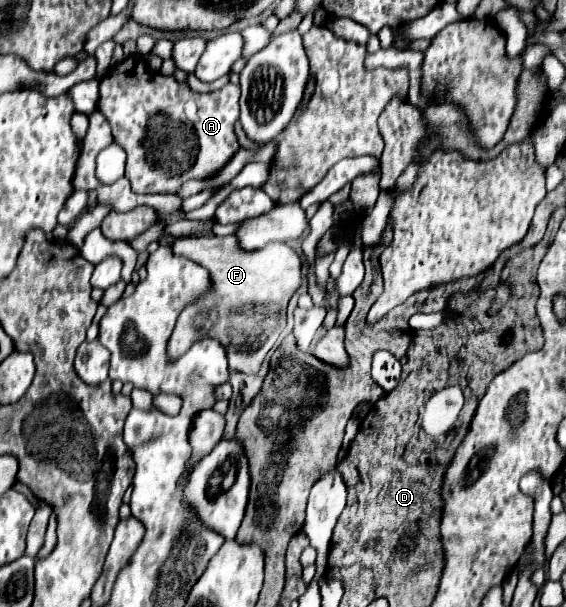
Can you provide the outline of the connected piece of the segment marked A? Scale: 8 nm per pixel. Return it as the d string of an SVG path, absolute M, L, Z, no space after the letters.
M140 52L136 54L130 54L128 58L124 58L120 64L112 66L106 76L102 76L100 80L100 98L98 98L98 112L108 120L110 128L112 128L112 136L114 136L114 142L120 144L128 156L126 160L126 176L132 184L132 190L136 194L168 194L168 192L176 192L184 182L188 180L208 180L208 176L216 176L228 162L230 158L238 152L240 144L238 144L238 138L236 138L236 132L234 132L234 124L238 122L240 118L240 106L238 106L238 98L240 98L240 86L236 84L226 84L224 88L216 90L216 92L206 92L206 94L200 94L200 92L194 92L188 82L178 82L174 76L164 76L160 72L152 72L148 66L146 66L146 60Z

